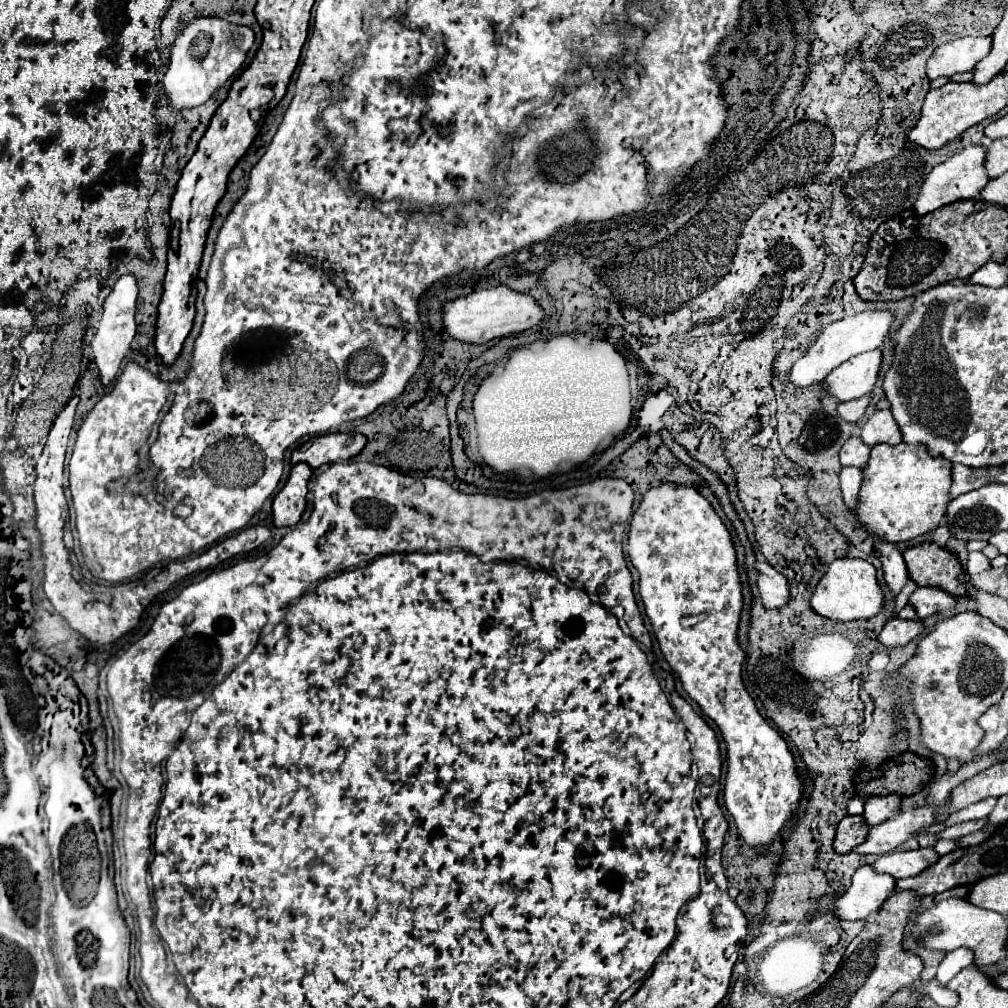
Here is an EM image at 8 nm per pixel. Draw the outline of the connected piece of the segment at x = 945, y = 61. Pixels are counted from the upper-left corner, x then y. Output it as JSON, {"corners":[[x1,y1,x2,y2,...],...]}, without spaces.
{"corners":[[961,37,933,51,925,73,929,79,951,77,955,73,973,71,973,67,989,53,991,37]]}

